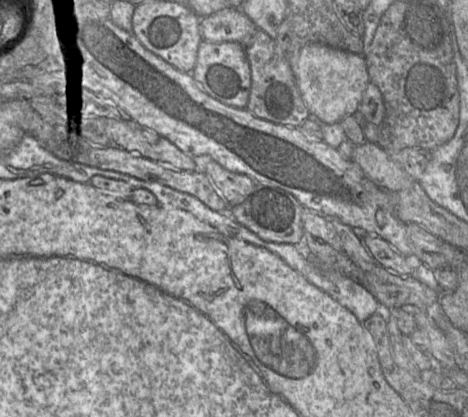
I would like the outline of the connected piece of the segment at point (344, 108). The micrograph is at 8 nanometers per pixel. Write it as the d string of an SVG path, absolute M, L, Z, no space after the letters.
M309 43L290 60L301 98L310 114L327 124L339 123L359 109L363 92L369 84L365 57L319 43Z

